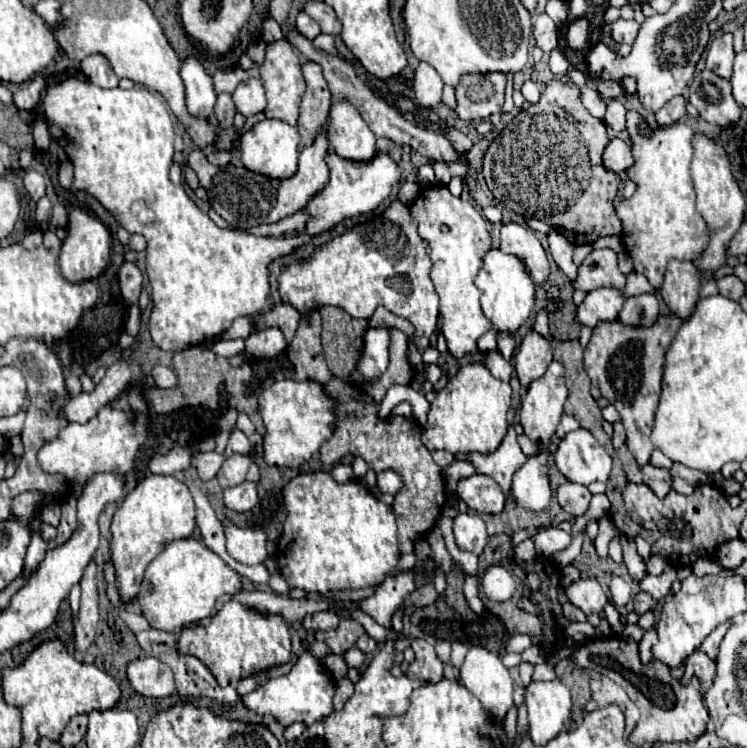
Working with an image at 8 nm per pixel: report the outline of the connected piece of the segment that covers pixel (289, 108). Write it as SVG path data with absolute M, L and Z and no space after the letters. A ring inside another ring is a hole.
M283 38L283 40L267 44L265 60L263 60L261 70L259 70L259 78L263 82L265 96L267 96L265 116L277 118L277 120L283 120L283 122L295 126L297 118L299 118L299 102L301 102L301 96L305 90L305 80L301 74L301 62L299 62L297 54L293 52L293 46L289 44L289 40Z

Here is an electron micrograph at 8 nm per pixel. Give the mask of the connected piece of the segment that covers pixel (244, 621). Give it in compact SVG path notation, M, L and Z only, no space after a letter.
M227 602L207 626L183 628L177 648L181 654L199 658L211 670L217 684L227 686L231 680L241 680L289 662L291 636L281 616L265 616L239 602Z

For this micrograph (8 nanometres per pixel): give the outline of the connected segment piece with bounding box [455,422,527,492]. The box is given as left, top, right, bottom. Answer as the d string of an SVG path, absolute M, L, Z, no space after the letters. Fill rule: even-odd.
M509 422L509 430L507 436L503 438L503 442L499 444L499 448L491 454L457 454L457 460L467 460L475 466L475 470L479 474L487 474L491 476L501 488L503 492L509 492L511 486L511 476L519 470L519 466L525 464L527 456L523 454L523 450L517 444L517 434L513 430L513 424Z

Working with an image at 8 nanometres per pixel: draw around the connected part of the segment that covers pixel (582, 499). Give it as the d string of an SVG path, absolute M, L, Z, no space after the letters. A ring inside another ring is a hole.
M565 482L563 486L557 488L557 500L559 500L561 508L567 510L571 516L581 516L589 508L591 492L581 484Z

